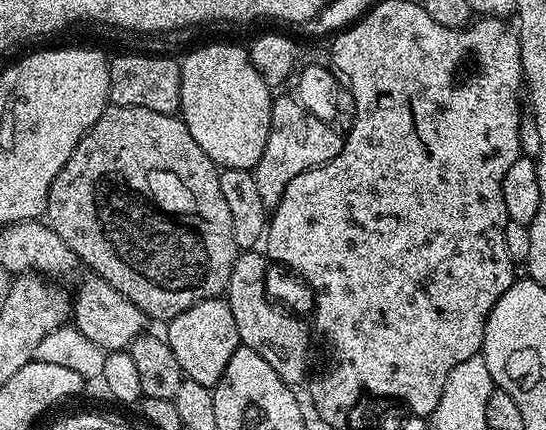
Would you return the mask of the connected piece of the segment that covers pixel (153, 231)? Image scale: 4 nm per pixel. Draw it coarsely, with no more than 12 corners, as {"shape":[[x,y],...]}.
{"shape":[[108,104],[45,221],[160,323],[241,252],[182,117]]}

